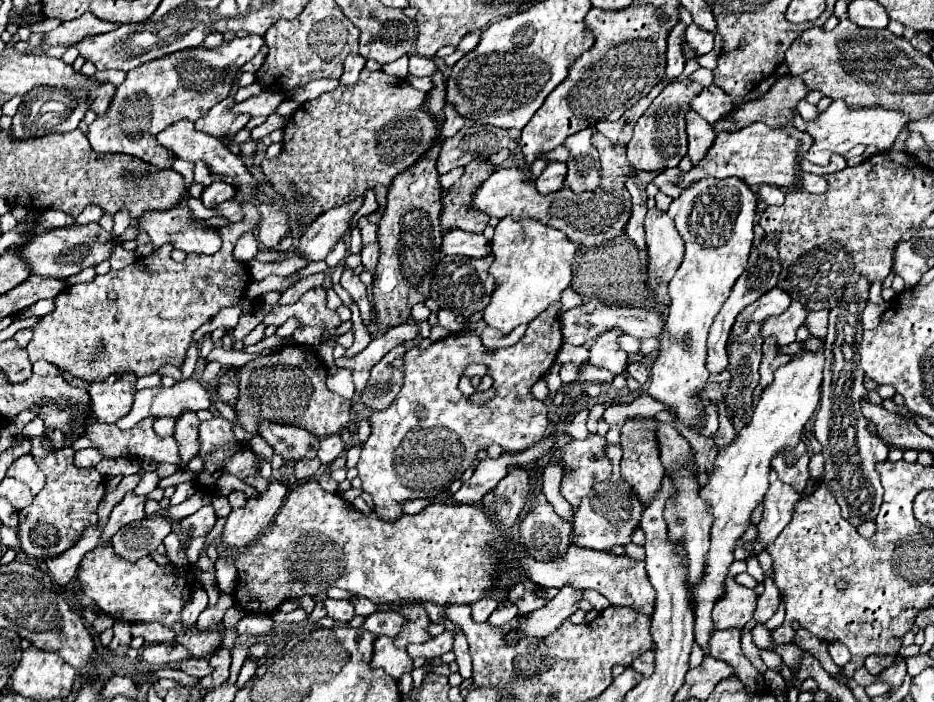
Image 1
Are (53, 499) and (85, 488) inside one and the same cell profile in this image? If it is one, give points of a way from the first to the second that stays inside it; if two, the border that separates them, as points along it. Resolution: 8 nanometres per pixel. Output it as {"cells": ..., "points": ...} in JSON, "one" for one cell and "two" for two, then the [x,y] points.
{"cells":"one","points":[[70,492]]}

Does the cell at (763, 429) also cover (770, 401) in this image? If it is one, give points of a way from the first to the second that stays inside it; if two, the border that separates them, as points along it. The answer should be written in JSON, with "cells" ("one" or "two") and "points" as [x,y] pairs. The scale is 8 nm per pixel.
{"cells":"one","points":[[760,414]]}

